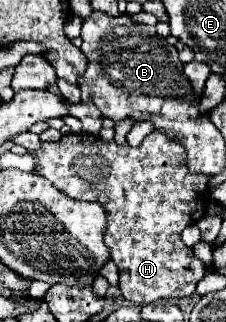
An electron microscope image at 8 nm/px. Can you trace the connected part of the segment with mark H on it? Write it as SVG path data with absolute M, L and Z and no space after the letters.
M157 130L151 132L139 148L103 142L93 134L65 134L57 142L41 142L41 148L31 154L37 158L35 174L47 178L69 198L99 202L105 208L109 220L105 244L111 250L111 260L119 268L119 288L129 302L145 306L161 298L183 298L195 294L195 286L203 278L205 264L181 242L181 232L205 214L207 178L191 174L185 168L185 150L179 144Z

